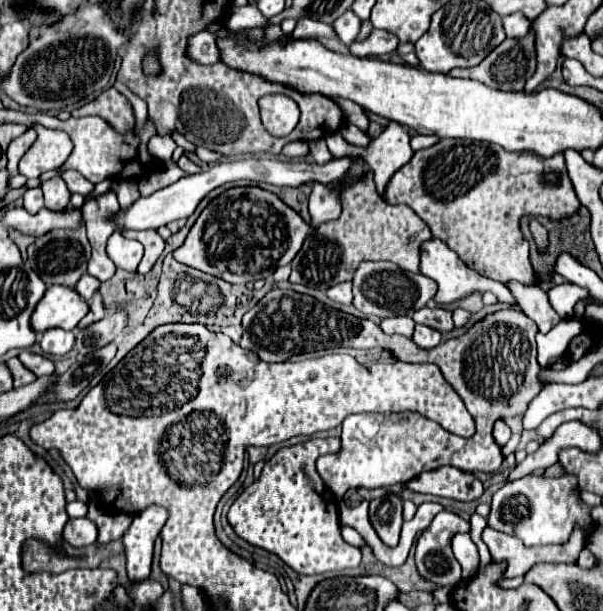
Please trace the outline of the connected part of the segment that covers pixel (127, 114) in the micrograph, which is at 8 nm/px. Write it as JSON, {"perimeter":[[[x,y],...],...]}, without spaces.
{"perimeter":[[[106,88],[98,98],[84,104],[78,110],[72,110],[72,116],[100,116],[112,124],[118,132],[128,132],[128,128],[134,128],[134,114],[128,104],[128,100],[116,92],[114,88]]]}

